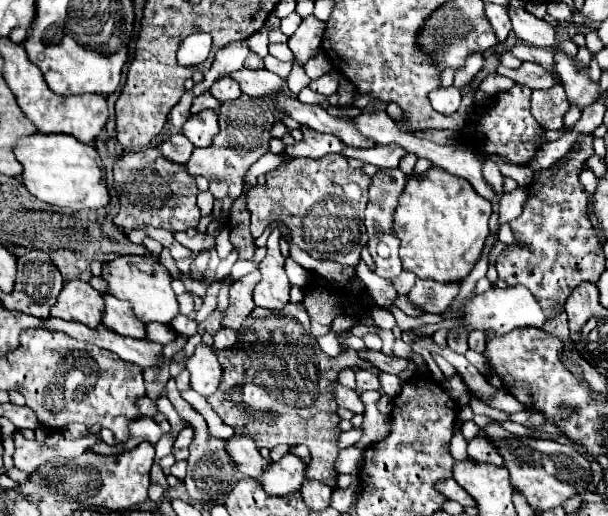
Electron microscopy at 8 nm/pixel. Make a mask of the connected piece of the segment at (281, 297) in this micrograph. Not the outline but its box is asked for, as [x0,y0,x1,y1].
[253,228,291,310]

